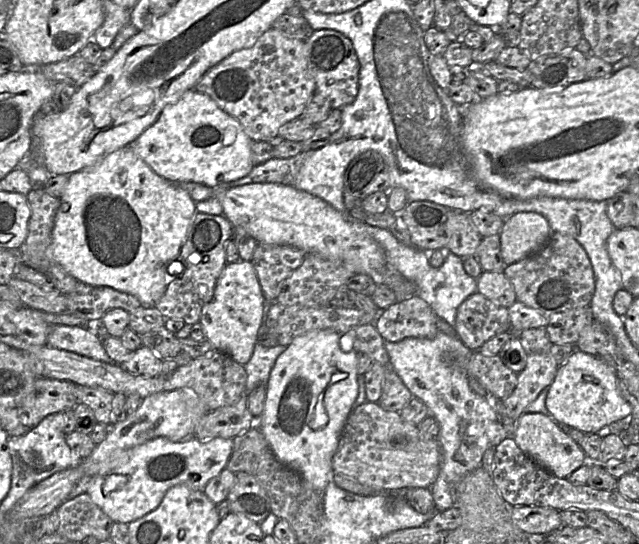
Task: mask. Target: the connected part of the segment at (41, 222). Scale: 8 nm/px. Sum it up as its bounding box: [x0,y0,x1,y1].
[20,187,78,294]

